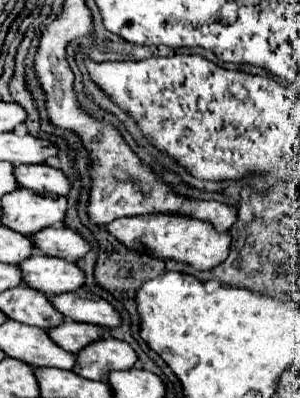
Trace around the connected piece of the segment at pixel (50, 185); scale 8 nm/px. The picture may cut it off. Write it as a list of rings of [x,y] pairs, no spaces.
[[[44,163],[16,167],[16,183],[20,187],[36,191],[36,193],[68,195],[68,191],[70,191],[68,177],[60,169],[52,169]]]

